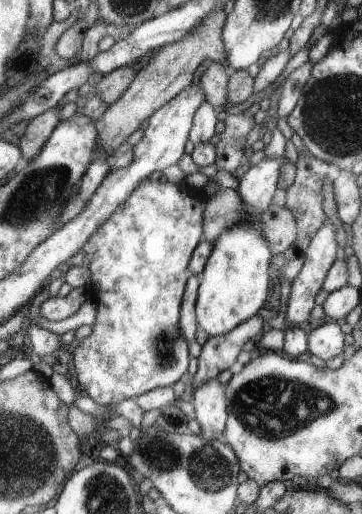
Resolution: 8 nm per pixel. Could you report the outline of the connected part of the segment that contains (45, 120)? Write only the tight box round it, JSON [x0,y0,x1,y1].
[18,107,59,161]

